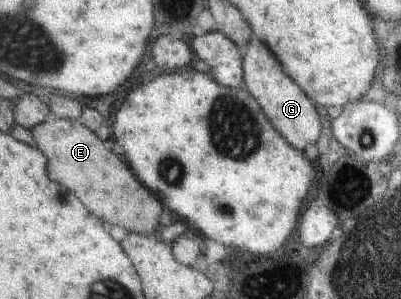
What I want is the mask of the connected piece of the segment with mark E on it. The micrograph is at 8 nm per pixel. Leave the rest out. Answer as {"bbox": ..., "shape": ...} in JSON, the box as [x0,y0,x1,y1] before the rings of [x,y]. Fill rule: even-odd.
{"bbox":[31,116,164,234],"shape":[[[52,116],[48,121],[31,128],[37,147],[50,158],[50,178],[74,190],[100,220],[124,226],[132,233],[150,234],[158,226],[164,212],[162,202],[134,176],[134,172],[108,150],[98,135],[79,121]],[[108,198],[110,204],[106,204]],[[102,202],[102,204],[100,204]]]}

